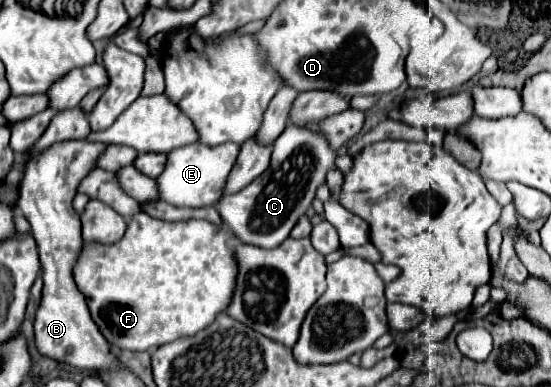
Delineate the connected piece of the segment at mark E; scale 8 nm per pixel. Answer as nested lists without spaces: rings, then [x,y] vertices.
[[[201,142],[181,146],[167,154],[167,166],[161,178],[157,178],[161,200],[173,206],[213,206],[221,196],[227,182],[227,176],[235,164],[239,146],[225,142],[219,146],[207,146]]]

